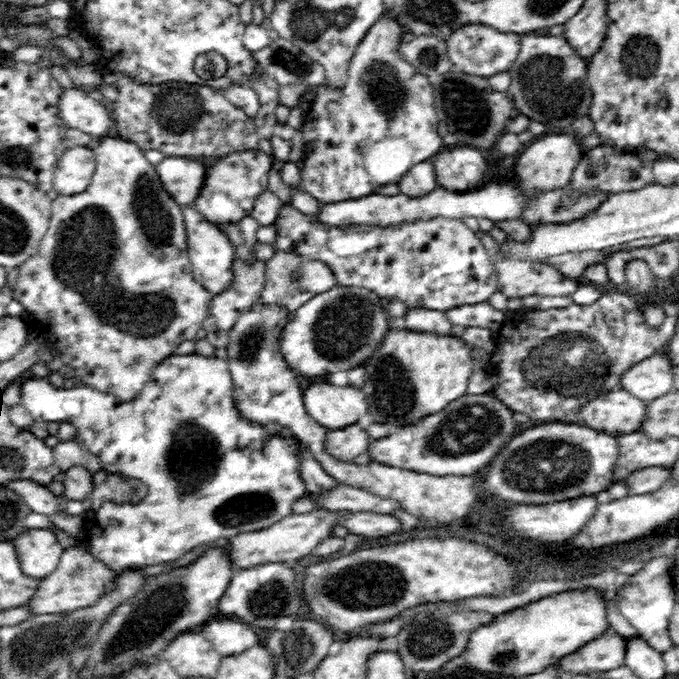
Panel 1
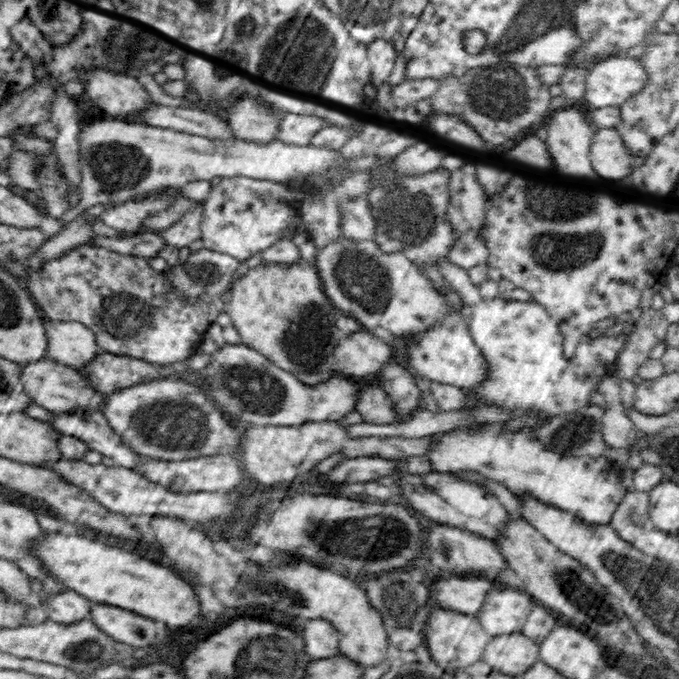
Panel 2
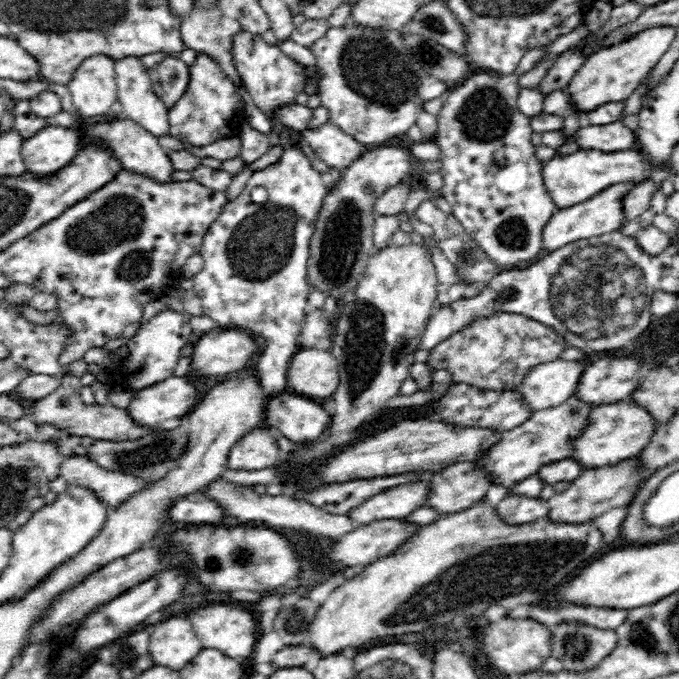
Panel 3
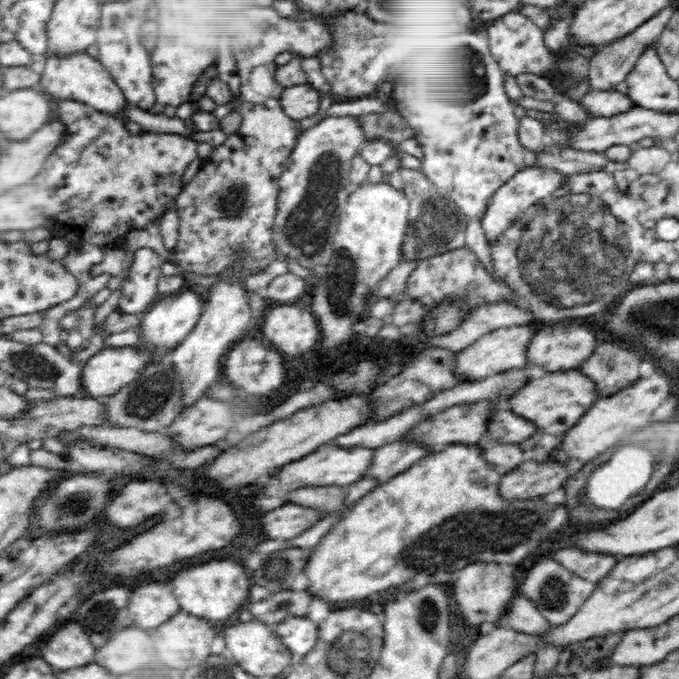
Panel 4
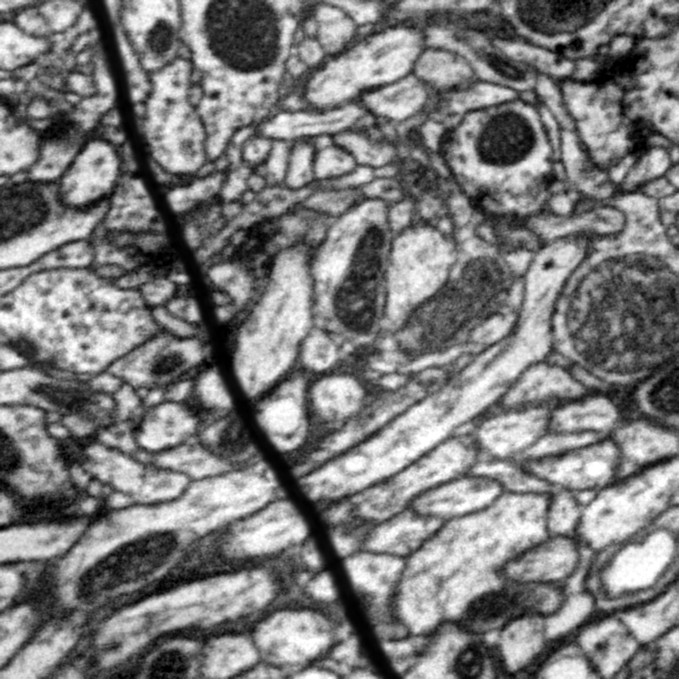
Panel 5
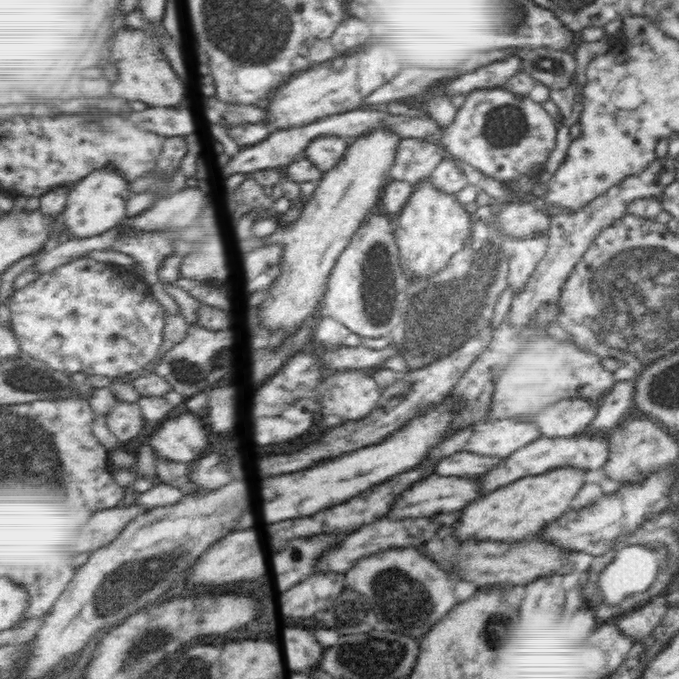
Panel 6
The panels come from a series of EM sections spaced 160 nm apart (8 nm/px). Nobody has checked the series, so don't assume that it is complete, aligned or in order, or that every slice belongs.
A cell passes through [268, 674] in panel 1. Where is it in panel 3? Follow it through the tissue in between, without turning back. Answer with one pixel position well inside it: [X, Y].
[212, 675]

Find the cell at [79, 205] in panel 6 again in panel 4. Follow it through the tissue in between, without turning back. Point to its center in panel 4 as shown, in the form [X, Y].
[21, 114]

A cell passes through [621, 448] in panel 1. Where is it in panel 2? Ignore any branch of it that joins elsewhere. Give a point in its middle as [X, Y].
[92, 429]

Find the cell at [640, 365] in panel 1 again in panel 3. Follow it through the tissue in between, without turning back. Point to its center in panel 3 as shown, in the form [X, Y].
[550, 384]

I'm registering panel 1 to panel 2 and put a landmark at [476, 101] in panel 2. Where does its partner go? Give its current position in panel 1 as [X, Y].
[206, 125]

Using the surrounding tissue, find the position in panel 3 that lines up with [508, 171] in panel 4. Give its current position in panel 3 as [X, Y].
[533, 214]

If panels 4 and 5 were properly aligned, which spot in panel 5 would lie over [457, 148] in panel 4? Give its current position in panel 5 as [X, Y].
[509, 210]

